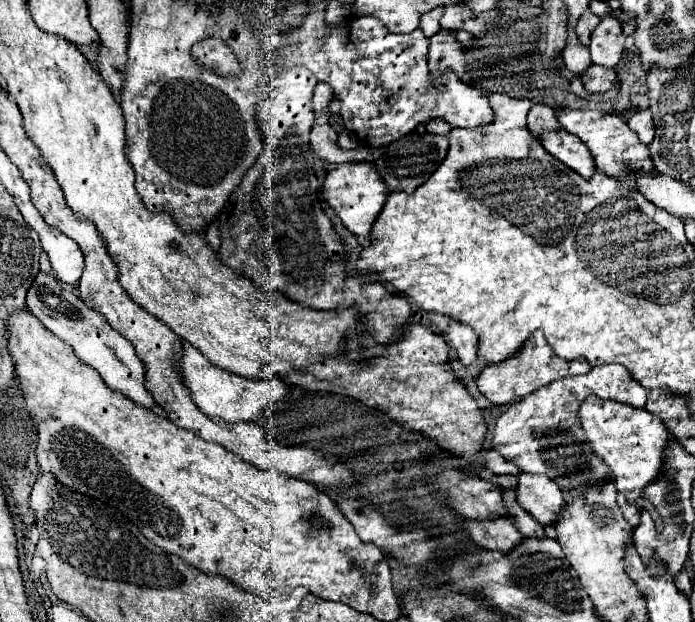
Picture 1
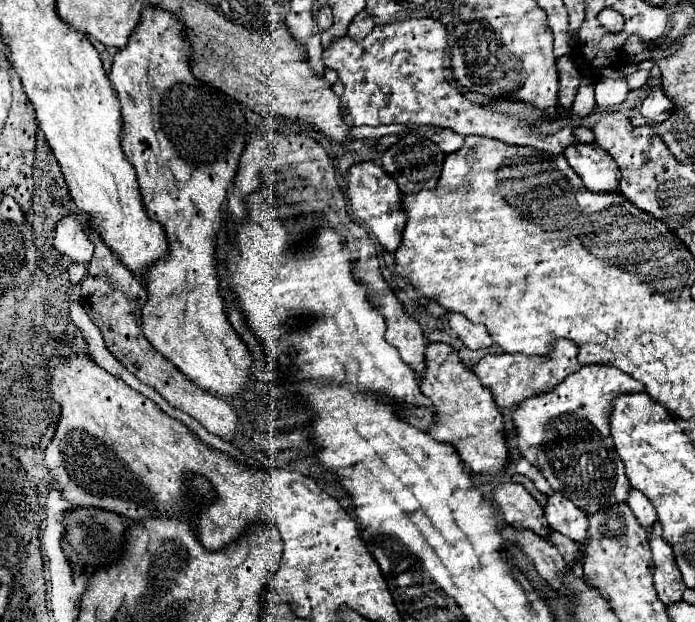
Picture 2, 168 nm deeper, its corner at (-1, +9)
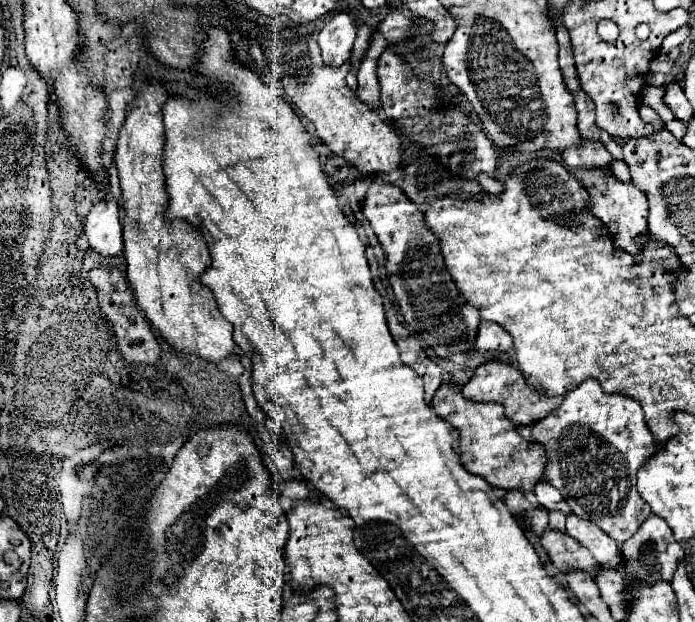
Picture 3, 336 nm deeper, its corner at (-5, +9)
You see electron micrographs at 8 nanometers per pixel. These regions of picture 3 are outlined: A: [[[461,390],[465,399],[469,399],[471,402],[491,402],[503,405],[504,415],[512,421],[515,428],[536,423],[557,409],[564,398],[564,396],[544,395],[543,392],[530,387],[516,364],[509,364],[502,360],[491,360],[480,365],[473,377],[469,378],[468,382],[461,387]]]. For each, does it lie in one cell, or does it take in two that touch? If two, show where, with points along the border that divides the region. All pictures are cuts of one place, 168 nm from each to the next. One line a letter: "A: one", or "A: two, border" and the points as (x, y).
A: one

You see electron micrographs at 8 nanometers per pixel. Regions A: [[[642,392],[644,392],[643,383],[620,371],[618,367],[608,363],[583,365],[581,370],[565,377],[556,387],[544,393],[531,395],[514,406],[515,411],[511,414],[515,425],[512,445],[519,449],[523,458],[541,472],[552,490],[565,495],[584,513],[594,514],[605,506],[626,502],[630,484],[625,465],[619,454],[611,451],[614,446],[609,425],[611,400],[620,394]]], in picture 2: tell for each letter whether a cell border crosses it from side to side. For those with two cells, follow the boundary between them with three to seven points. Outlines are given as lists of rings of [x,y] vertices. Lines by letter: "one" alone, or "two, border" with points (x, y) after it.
A: one

